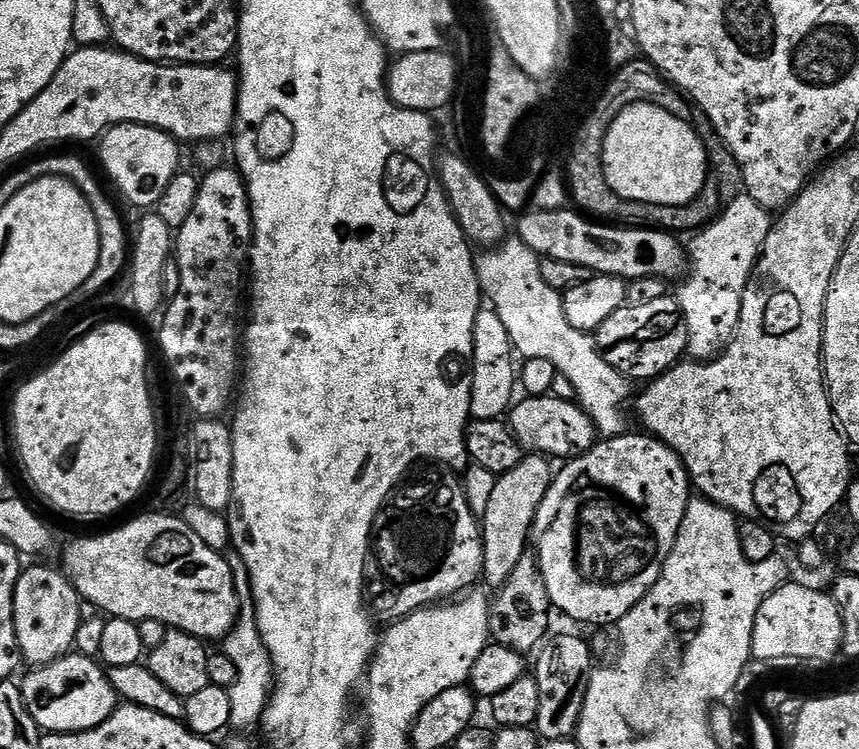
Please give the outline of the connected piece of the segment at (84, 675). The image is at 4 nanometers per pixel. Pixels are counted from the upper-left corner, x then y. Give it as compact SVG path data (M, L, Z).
M69 654L53 664L33 667L29 671L32 673L20 684L30 718L34 718L45 733L85 732L97 728L118 707L118 697L114 686L108 681L107 671L95 659L92 661L88 656L76 655Z

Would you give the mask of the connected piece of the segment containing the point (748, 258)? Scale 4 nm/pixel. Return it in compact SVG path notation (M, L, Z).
M747 194L727 201L721 208L724 209L713 224L712 221L705 223L689 239L693 240L687 241L690 271L678 293L688 335L687 355L696 362L715 360L735 336L746 286L760 261L760 252L774 223L773 217L768 217L771 216L769 209L754 202L754 198Z

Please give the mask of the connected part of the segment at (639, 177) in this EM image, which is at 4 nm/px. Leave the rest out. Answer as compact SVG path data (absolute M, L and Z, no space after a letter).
M644 103L623 108L612 121L616 123L615 196L662 206L682 206L699 197L710 171L707 150L691 123Z

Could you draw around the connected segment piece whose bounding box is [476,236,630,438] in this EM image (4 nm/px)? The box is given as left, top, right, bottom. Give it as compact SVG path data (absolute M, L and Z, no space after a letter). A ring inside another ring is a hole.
M519 236L505 237L500 246L502 260L492 260L488 266L477 265L481 295L491 301L491 309L502 320L513 349L524 360L546 358L554 362L557 373L570 380L575 399L596 427L601 437L625 435L629 431L624 403L628 400L628 377L610 366L596 349L595 335L574 330L566 322L564 298L548 285L541 272L541 257L530 250Z

